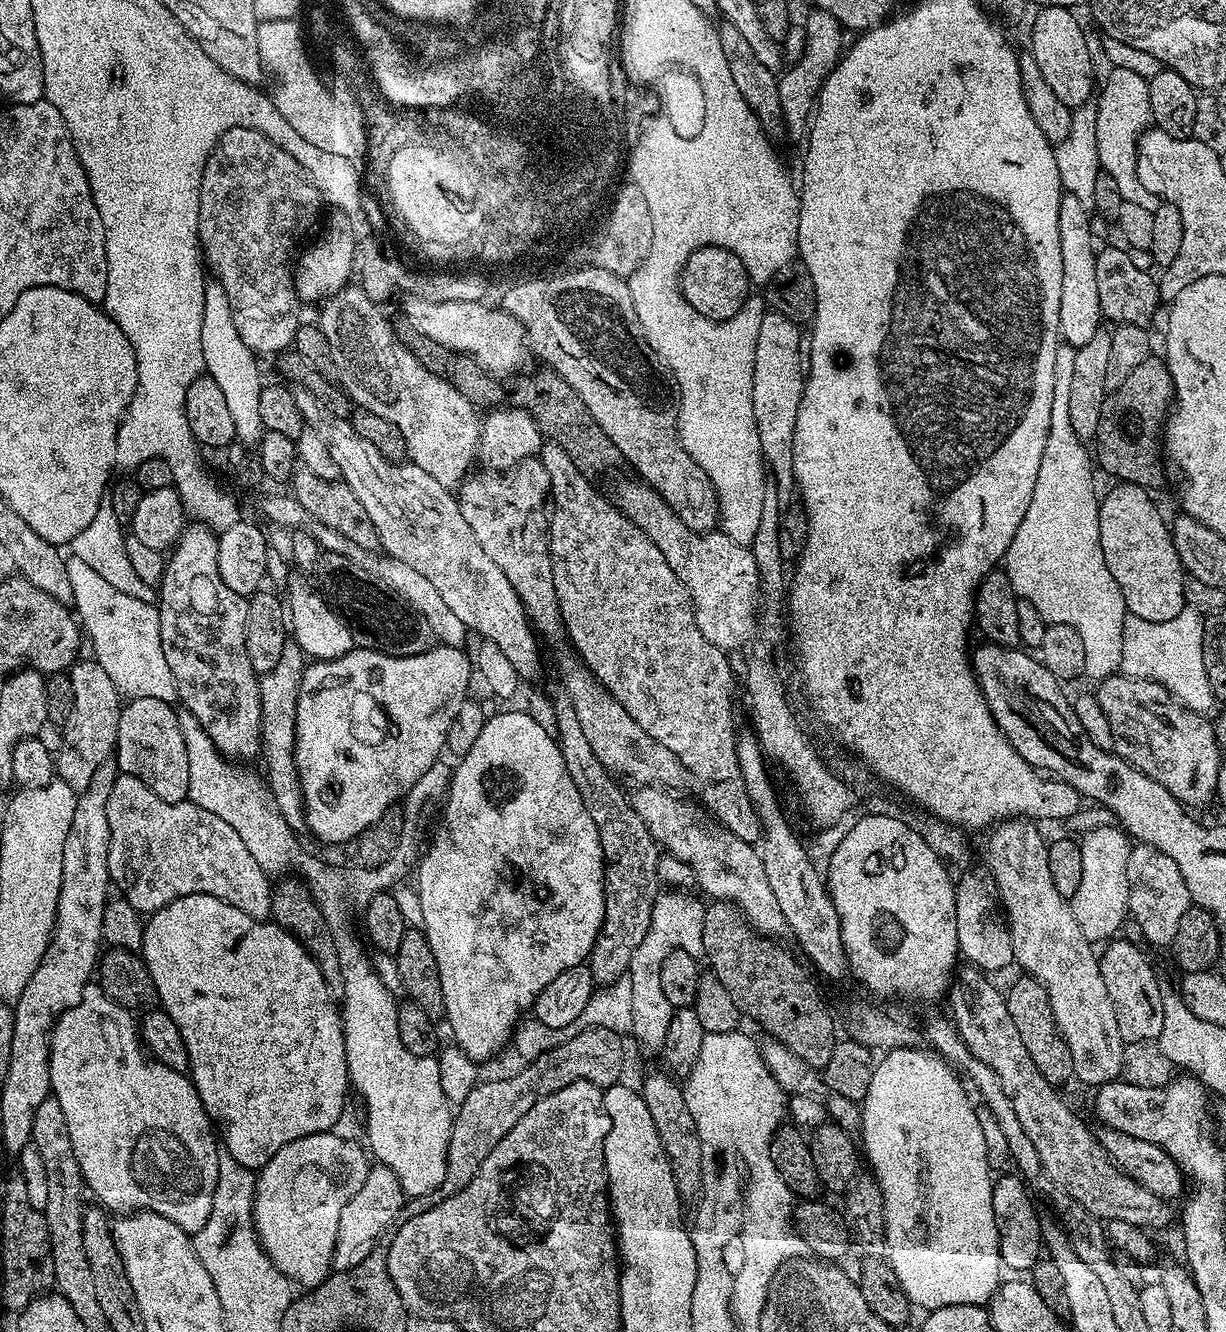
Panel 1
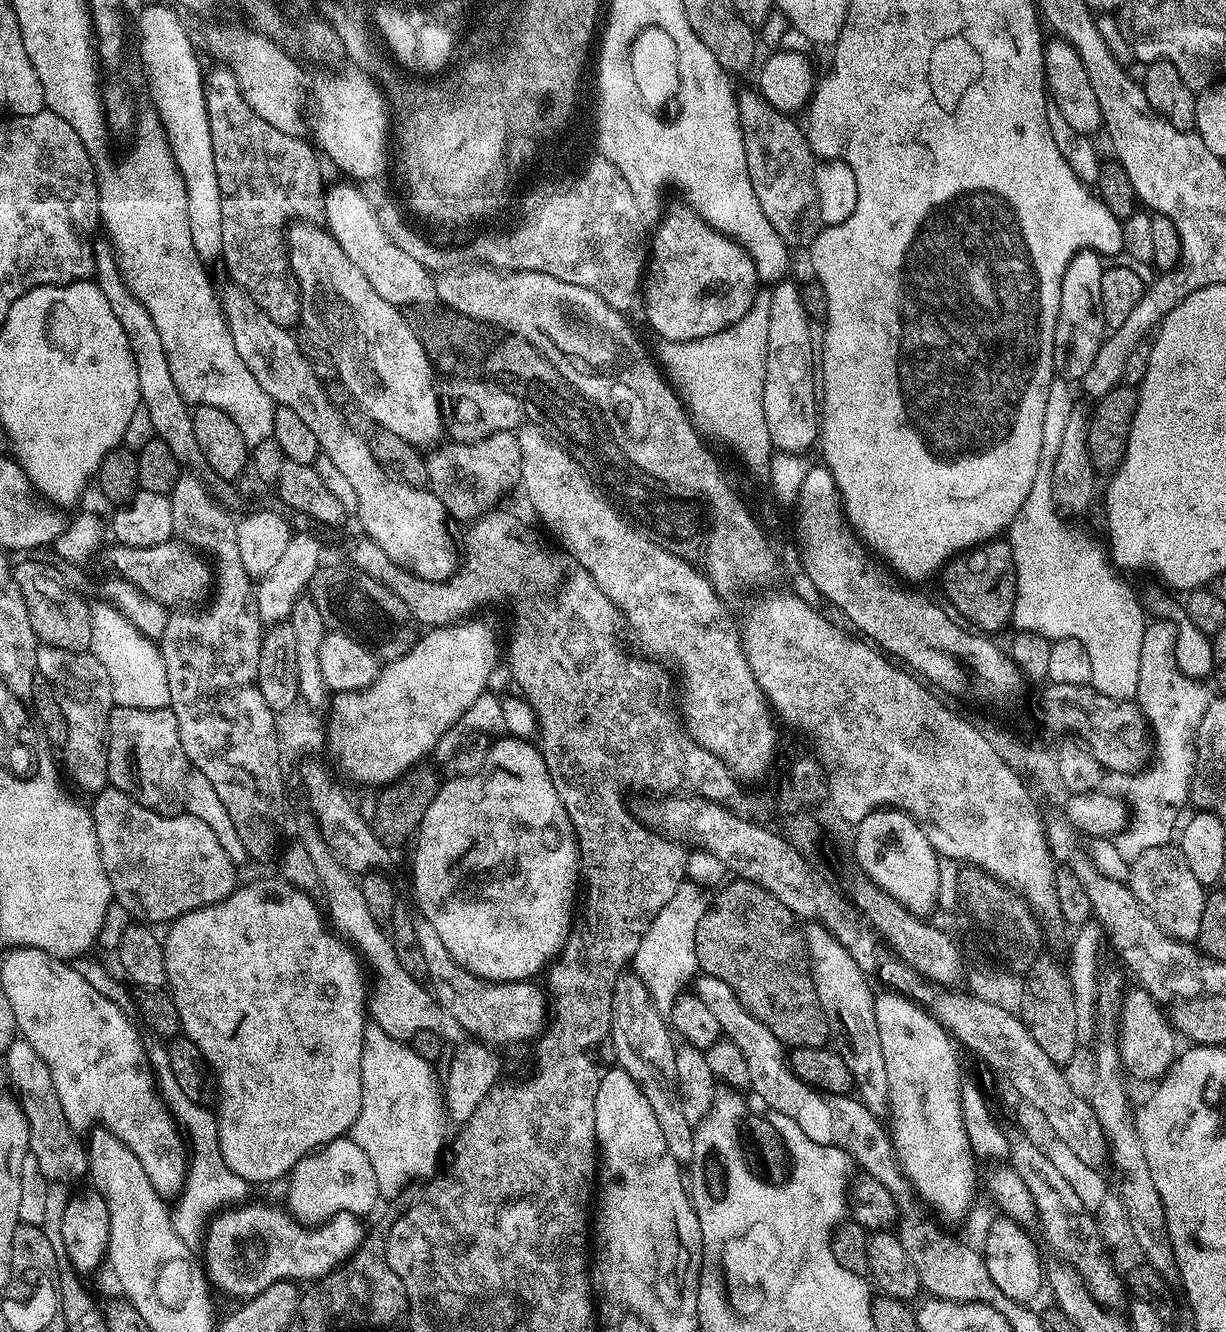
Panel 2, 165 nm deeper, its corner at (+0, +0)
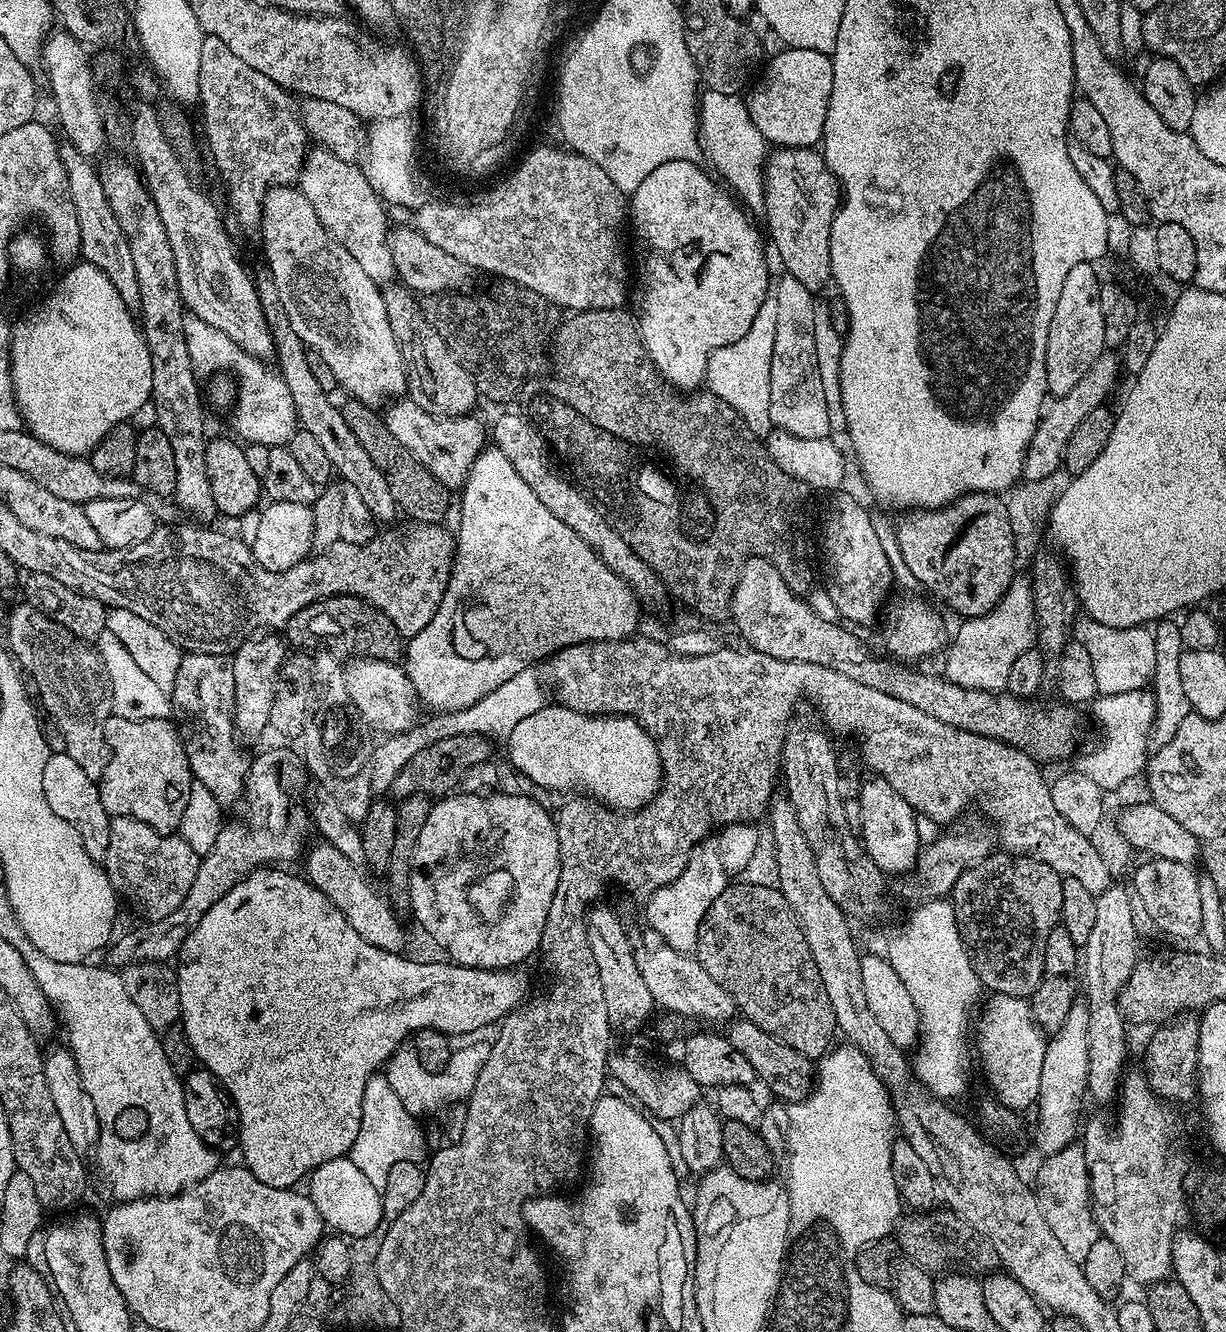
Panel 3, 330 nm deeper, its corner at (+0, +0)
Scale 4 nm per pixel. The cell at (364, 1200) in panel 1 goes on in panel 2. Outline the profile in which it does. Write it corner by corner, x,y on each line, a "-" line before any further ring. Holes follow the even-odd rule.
252,1203
217,1215
206,1232
207,1275
213,1285
221,1284
239,1298
257,1296
279,1280
318,1281
351,1260
366,1235
366,1224
364,1228
360,1221
363,1219
355,1212
339,1212
331,1220
309,1230
283,1207
267,1208
264,1204

